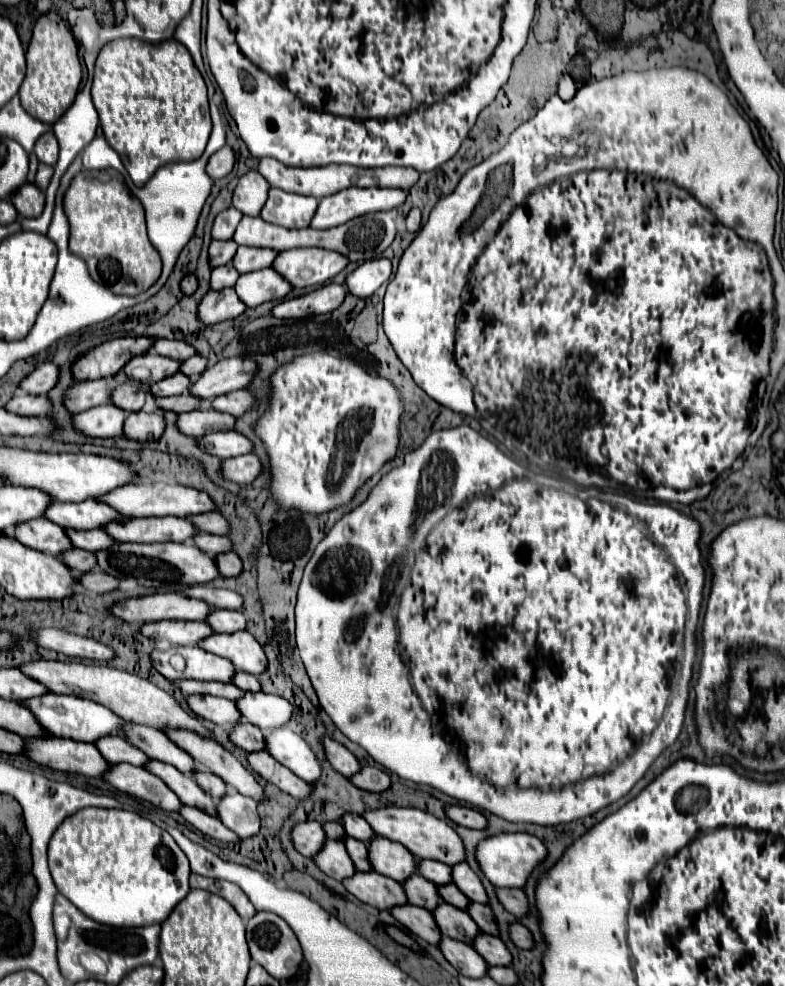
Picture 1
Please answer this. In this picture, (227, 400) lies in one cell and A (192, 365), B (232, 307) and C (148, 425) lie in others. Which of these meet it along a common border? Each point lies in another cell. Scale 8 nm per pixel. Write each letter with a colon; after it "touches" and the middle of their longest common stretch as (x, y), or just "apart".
A: apart
B: apart
C: apart

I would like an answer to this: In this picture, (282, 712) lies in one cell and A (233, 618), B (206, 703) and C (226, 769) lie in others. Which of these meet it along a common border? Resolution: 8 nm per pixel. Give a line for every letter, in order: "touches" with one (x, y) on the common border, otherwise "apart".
A: apart
B: touches (237, 709)
C: apart

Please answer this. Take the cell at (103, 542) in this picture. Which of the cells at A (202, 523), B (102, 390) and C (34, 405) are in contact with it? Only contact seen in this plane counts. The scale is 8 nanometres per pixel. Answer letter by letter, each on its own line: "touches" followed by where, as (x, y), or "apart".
A: apart
B: apart
C: apart

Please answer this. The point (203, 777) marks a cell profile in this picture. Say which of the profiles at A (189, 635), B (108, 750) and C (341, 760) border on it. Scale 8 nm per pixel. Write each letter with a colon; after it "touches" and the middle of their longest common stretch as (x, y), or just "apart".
A: apart
B: apart
C: apart

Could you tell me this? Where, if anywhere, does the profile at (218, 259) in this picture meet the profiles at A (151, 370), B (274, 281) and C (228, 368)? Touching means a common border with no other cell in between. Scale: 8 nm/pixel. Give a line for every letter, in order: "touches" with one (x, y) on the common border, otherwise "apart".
A: apart
B: apart
C: apart

